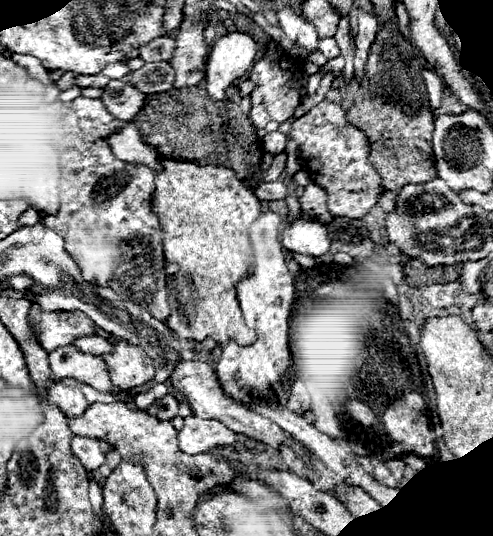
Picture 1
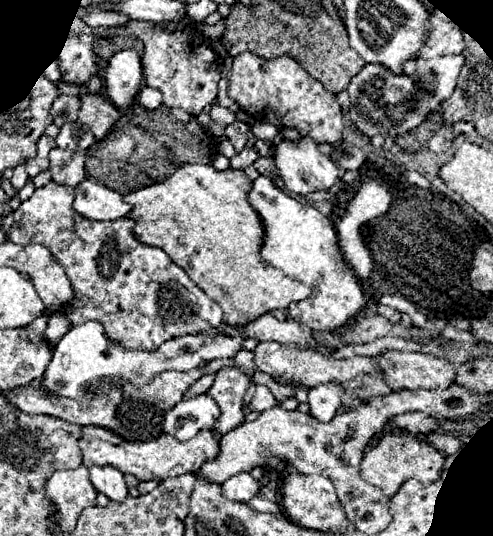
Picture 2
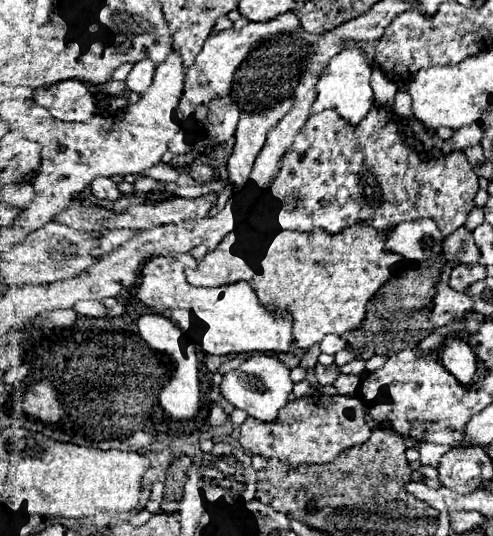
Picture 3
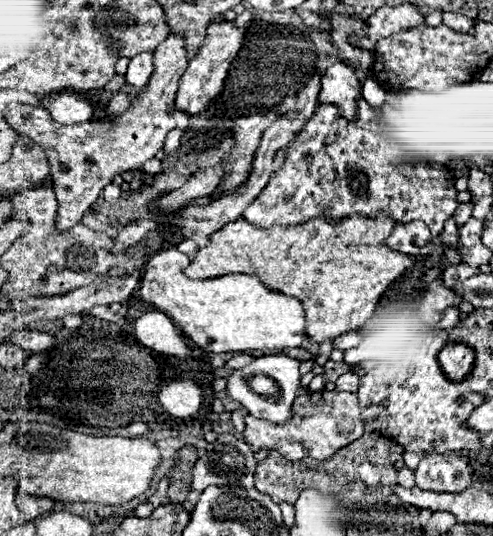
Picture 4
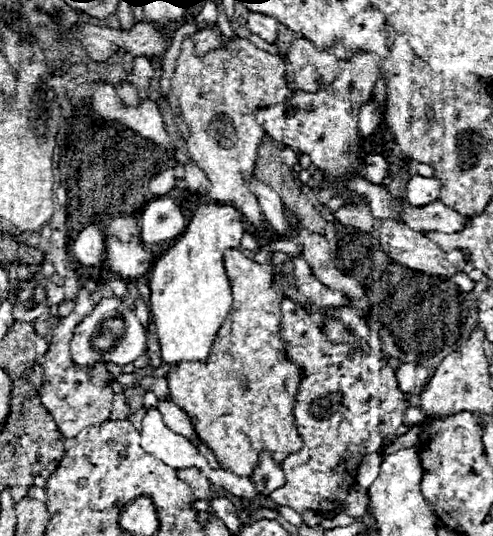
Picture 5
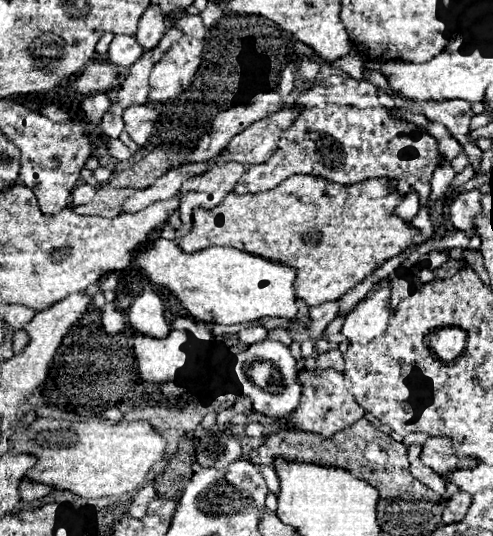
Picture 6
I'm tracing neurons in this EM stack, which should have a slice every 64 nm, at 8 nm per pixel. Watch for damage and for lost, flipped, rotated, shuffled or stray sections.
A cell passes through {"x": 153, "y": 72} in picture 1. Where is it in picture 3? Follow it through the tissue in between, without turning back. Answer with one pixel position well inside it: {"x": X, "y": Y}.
{"x": 462, "y": 278}

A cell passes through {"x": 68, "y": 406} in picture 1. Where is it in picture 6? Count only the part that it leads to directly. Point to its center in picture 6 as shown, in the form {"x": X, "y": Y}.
{"x": 172, "y": 74}

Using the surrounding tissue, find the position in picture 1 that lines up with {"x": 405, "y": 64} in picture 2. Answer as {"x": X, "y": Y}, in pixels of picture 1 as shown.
{"x": 467, "y": 201}

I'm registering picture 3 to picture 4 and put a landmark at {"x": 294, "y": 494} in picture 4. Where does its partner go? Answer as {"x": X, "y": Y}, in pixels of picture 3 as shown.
{"x": 296, "y": 498}

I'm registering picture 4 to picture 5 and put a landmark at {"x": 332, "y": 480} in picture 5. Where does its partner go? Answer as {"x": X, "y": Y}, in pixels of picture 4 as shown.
{"x": 422, "y": 175}

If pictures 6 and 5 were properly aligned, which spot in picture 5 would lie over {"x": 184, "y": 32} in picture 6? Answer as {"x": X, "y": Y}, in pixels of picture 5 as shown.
{"x": 447, "y": 255}

